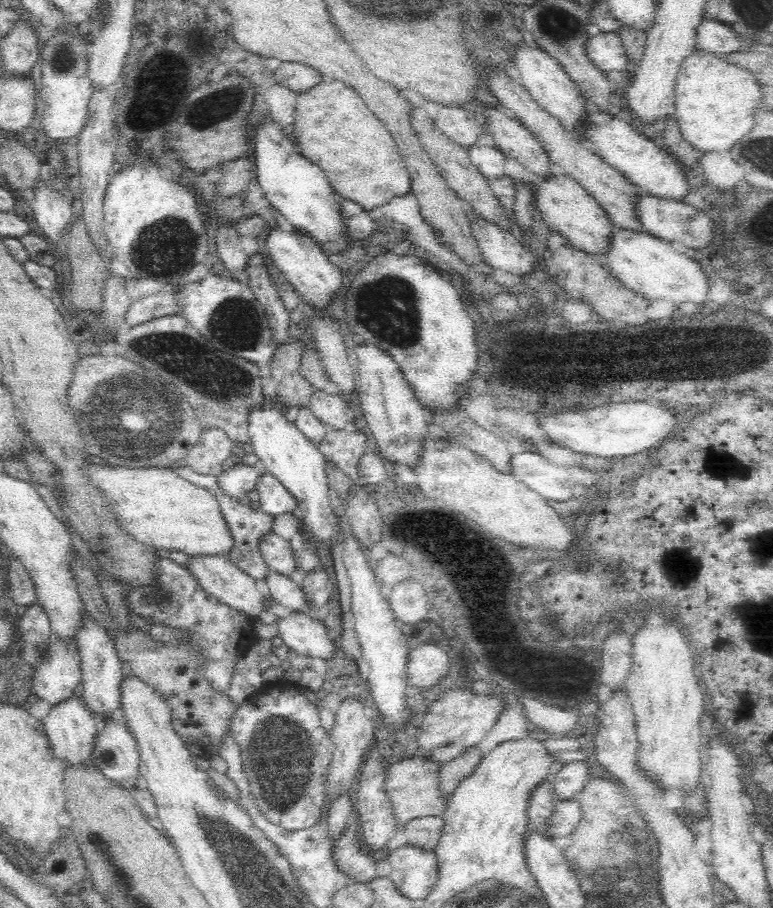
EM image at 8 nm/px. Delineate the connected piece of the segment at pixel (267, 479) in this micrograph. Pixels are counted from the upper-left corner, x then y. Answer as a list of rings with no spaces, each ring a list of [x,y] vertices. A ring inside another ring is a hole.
[[[262,472],[255,485],[260,506],[271,517],[292,513],[297,508],[296,499],[271,474]]]

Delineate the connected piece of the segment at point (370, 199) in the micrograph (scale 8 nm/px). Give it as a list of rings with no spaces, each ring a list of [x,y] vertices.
[[[284,61],[273,79],[297,94],[292,124],[296,150],[324,170],[335,197],[351,200],[370,212],[388,204],[394,196],[410,192],[409,172],[398,156],[394,140],[345,82],[326,81],[315,68],[294,61]]]

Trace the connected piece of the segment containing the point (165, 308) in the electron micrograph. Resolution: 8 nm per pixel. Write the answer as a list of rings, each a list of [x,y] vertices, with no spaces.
[[[167,284],[159,292],[133,302],[125,316],[128,328],[168,315],[176,315],[176,288]]]

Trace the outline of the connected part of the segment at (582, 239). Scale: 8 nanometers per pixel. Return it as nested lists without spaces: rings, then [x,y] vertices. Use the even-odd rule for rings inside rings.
[[[549,173],[539,184],[534,183],[533,196],[544,224],[551,231],[558,232],[570,246],[578,250],[604,255],[613,227],[606,212],[598,205],[597,200],[586,193],[581,184],[571,176]]]

